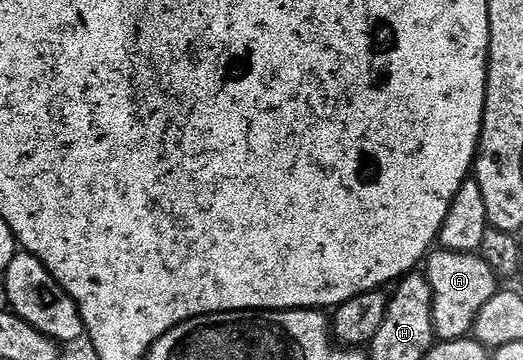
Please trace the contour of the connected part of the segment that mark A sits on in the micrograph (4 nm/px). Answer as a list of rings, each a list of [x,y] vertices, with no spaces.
[[[433,250],[426,257],[426,275],[432,291],[432,317],[437,341],[462,340],[471,333],[478,310],[494,298],[498,277],[483,256],[475,252]]]

